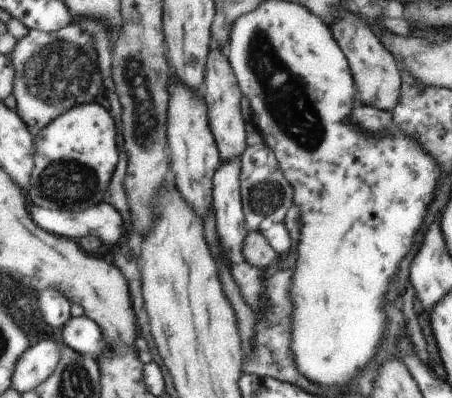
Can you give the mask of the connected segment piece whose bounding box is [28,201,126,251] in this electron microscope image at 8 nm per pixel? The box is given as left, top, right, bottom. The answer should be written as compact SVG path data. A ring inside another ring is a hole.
M105 201L81 211L49 210L48 207L37 206L31 203L29 203L28 210L29 216L43 230L78 241L85 236L97 235L103 240L104 244L107 244L110 251L114 251L117 248L119 240L125 236L126 232L121 212L115 206L111 206L111 204Z

